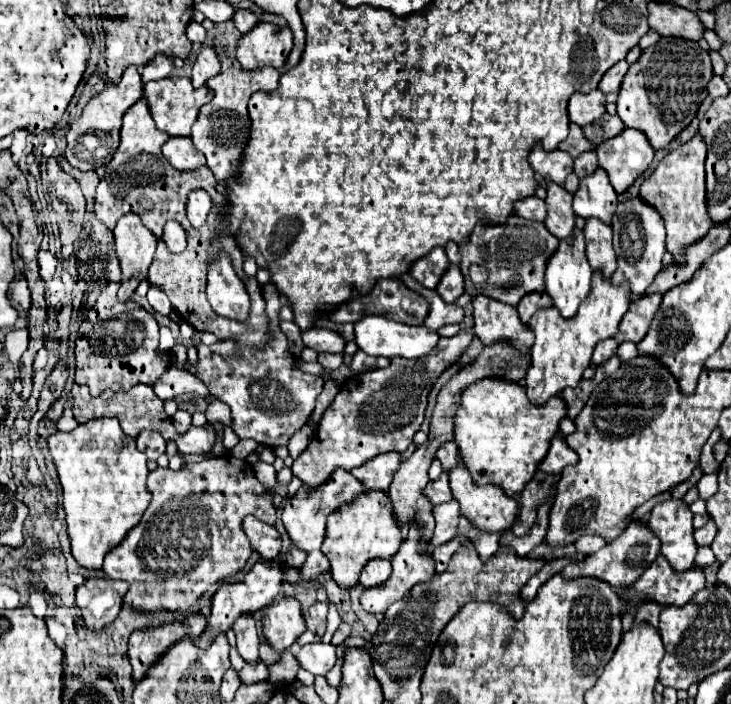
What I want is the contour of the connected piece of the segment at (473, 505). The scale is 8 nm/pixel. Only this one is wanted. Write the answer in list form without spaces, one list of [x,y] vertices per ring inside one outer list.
[[[459,461],[459,465],[449,473],[449,483],[451,483],[453,497],[455,497],[455,501],[459,503],[461,515],[467,517],[475,529],[481,529],[481,531],[487,531],[487,533],[501,533],[501,531],[505,531],[505,529],[511,529],[511,525],[513,525],[515,519],[517,519],[519,505],[517,505],[515,499],[507,497],[507,495],[503,493],[503,489],[499,489],[499,487],[495,487],[495,485],[477,487],[477,485],[471,481],[471,475],[467,473],[467,469],[461,465],[461,461]]]

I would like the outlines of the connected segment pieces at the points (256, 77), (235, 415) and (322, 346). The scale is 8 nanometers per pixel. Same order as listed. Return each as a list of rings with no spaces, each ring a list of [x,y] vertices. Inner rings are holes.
[[[229,67],[205,83],[213,91],[213,101],[203,105],[199,113],[199,121],[193,125],[191,139],[193,139],[193,145],[205,155],[207,167],[211,169],[217,181],[225,181],[227,175],[231,175],[239,167],[239,157],[247,145],[247,133],[251,123],[247,113],[249,97],[255,91],[265,91],[265,93],[275,91],[279,85],[279,77],[281,73],[275,67],[263,67],[251,73]]]
[[[273,285],[265,287],[265,303],[267,303],[267,315],[271,317],[271,329],[275,329],[275,345],[267,345],[267,349],[263,349],[263,353],[259,353],[259,349],[243,349],[241,345],[235,345],[235,341],[217,341],[211,347],[199,347],[199,365],[191,367],[187,363],[187,371],[195,373],[209,389],[209,393],[227,403],[231,409],[231,429],[239,439],[255,439],[259,445],[265,447],[281,447],[287,445],[289,439],[293,437],[293,433],[297,433],[307,421],[309,415],[315,409],[315,399],[317,395],[323,391],[323,379],[319,375],[309,375],[299,371],[293,365],[293,355],[287,349],[287,337],[281,333],[279,329],[279,309],[281,309],[281,297],[277,293],[277,289]]]
[[[313,327],[309,331],[303,331],[303,343],[315,351],[327,351],[327,353],[341,353],[345,349],[345,339],[329,329]]]

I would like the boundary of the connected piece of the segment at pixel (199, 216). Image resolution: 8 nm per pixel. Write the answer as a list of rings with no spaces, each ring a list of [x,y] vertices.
[[[195,191],[195,193],[191,193],[189,203],[187,203],[187,217],[189,217],[189,221],[191,221],[195,227],[205,225],[211,207],[213,207],[211,197],[209,197],[205,191]]]

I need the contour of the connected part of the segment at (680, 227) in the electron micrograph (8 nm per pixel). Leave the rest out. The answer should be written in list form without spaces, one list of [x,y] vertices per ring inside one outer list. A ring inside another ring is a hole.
[[[695,135],[689,143],[667,153],[657,169],[643,181],[639,191],[639,197],[663,217],[667,229],[667,251],[677,265],[685,265],[685,249],[703,239],[713,227],[705,197],[705,153],[707,145],[703,145],[703,139]]]

